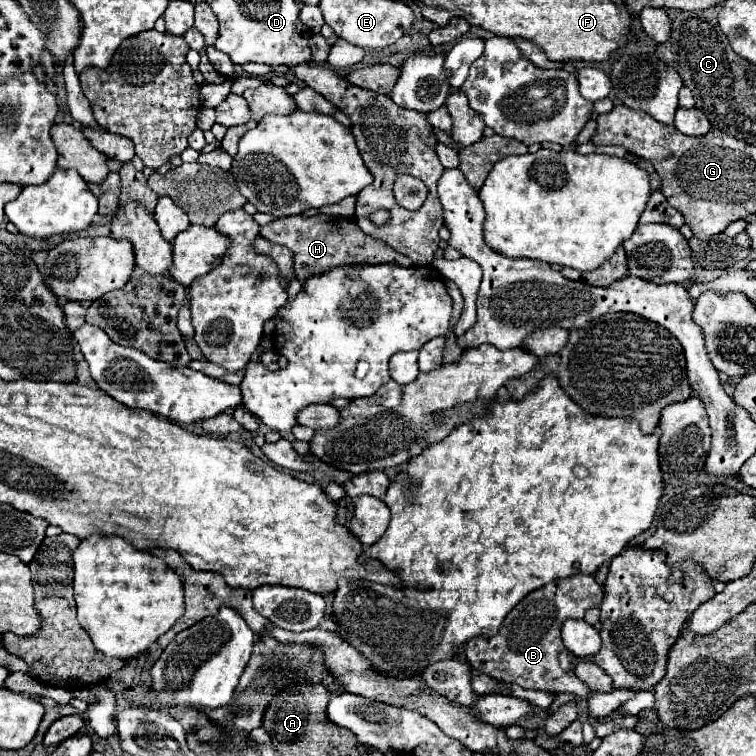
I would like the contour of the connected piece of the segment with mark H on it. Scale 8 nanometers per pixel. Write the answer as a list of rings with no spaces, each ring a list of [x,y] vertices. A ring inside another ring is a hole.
[[[317,214],[311,218],[303,216],[289,216],[277,218],[271,224],[261,226],[261,236],[273,244],[281,244],[293,252],[293,266],[295,274],[301,282],[307,280],[311,274],[319,274],[323,270],[345,266],[345,264],[385,264],[393,262],[399,266],[411,266],[413,262],[403,256],[401,252],[389,248],[385,242],[365,234],[353,218],[339,218],[339,216],[325,216]]]

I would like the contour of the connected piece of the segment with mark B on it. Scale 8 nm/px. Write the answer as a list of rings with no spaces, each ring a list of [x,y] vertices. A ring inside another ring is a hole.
[[[569,576],[567,580],[553,580],[539,590],[533,590],[521,600],[509,616],[505,616],[499,632],[491,638],[479,636],[465,644],[467,662],[497,680],[517,684],[531,690],[571,692],[579,698],[589,698],[589,688],[575,676],[573,664],[579,660],[561,642],[561,624],[567,618],[583,618],[583,614],[601,604],[603,588],[593,576]]]

